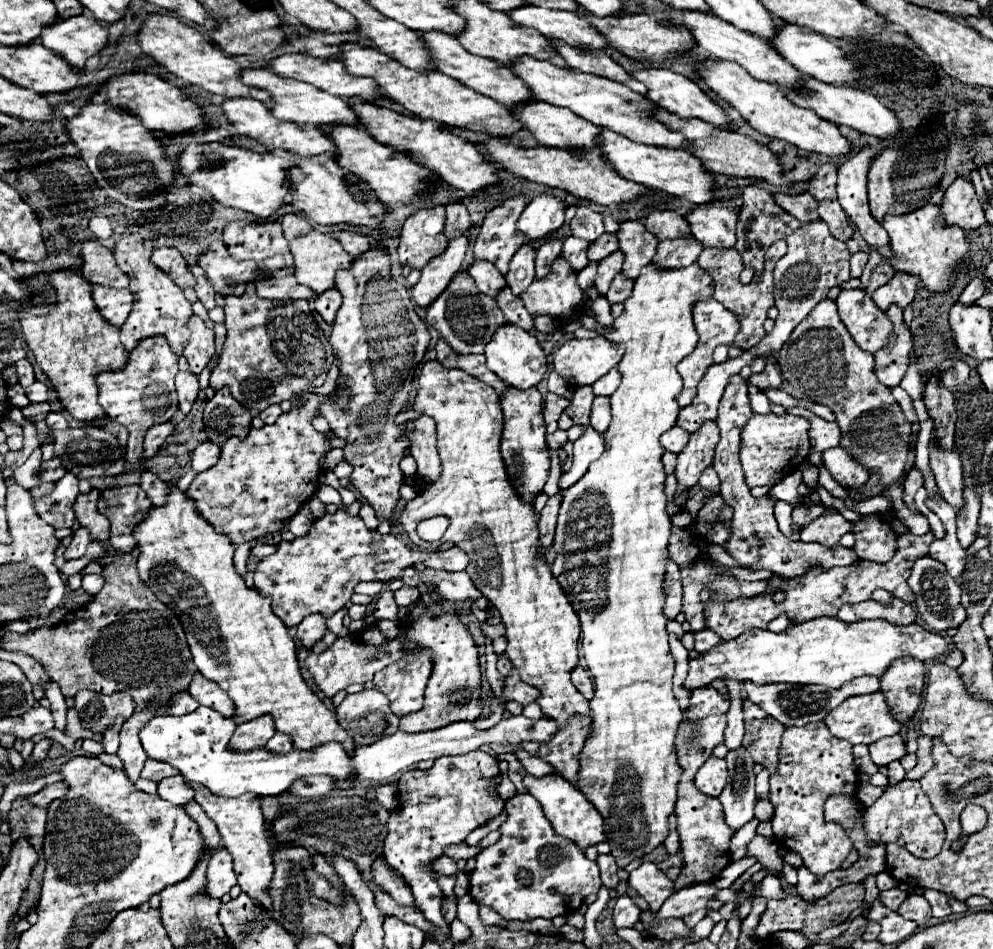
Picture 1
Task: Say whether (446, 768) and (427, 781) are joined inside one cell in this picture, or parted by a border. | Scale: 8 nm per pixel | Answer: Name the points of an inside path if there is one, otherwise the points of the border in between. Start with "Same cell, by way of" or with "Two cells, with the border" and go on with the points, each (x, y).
Same cell, by way of (437, 779)

